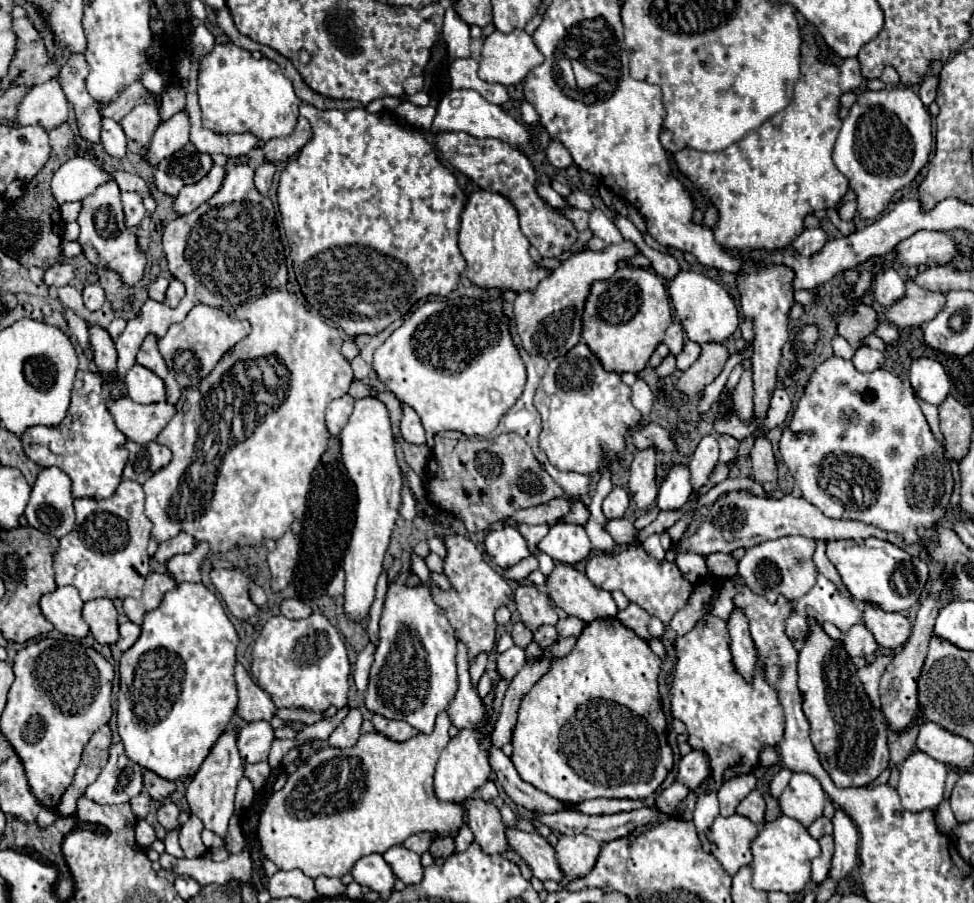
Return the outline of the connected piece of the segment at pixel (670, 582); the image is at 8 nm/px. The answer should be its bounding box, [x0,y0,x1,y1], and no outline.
[585,544,695,624]

